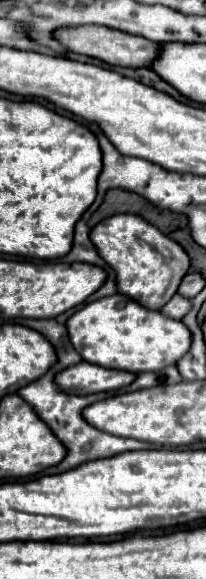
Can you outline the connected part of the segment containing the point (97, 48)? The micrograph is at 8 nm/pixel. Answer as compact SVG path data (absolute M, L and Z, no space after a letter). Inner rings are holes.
M88 24L88 26L72 26L72 28L58 28L54 30L54 40L60 42L64 48L68 48L70 52L76 54L84 54L84 56L92 56L98 58L110 66L150 66L154 56L160 50L158 42L150 42L146 38L140 36L130 36L126 32L118 32L114 28L102 28L96 24Z

